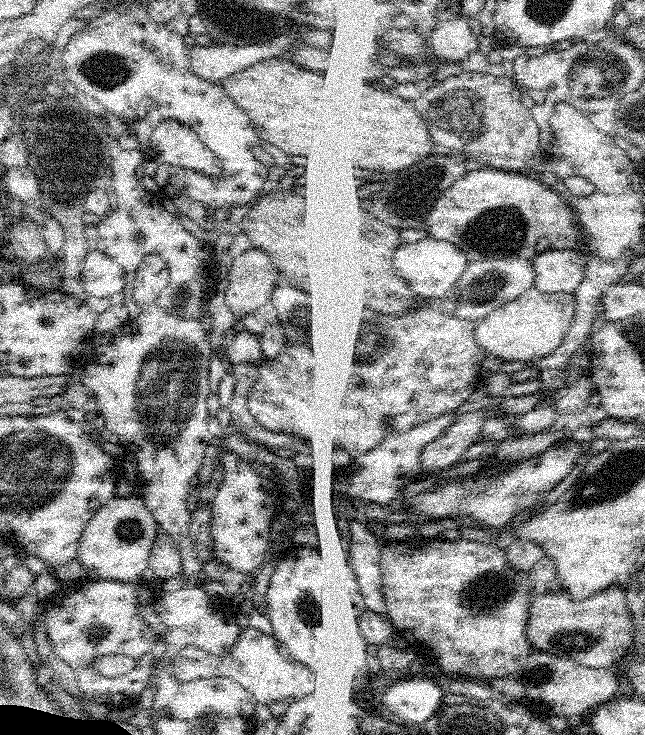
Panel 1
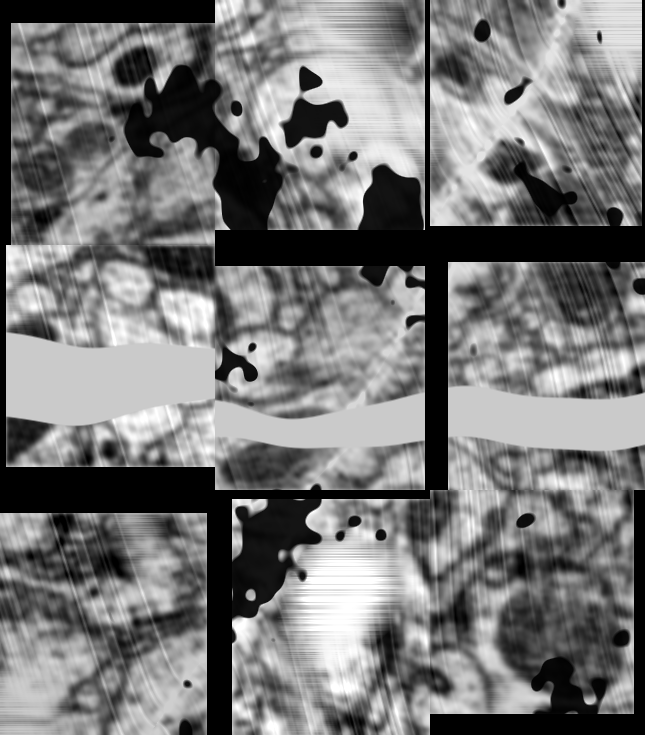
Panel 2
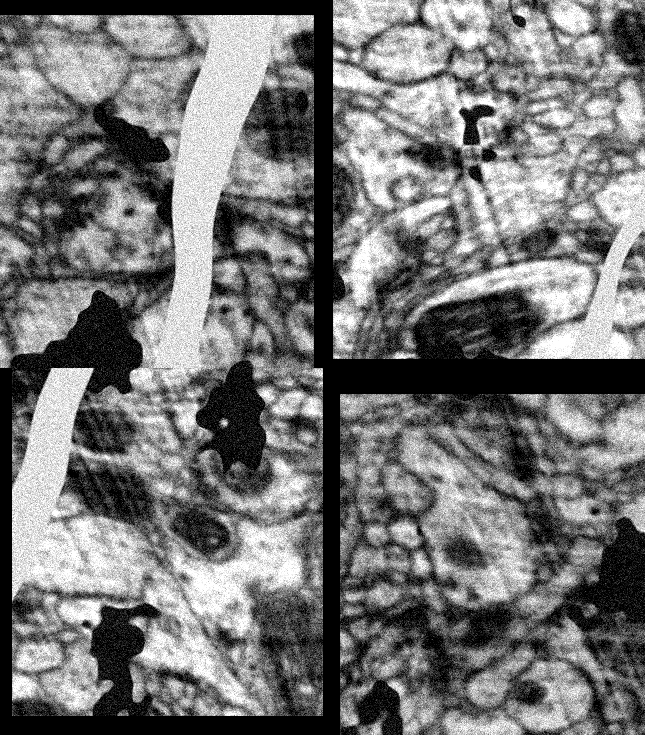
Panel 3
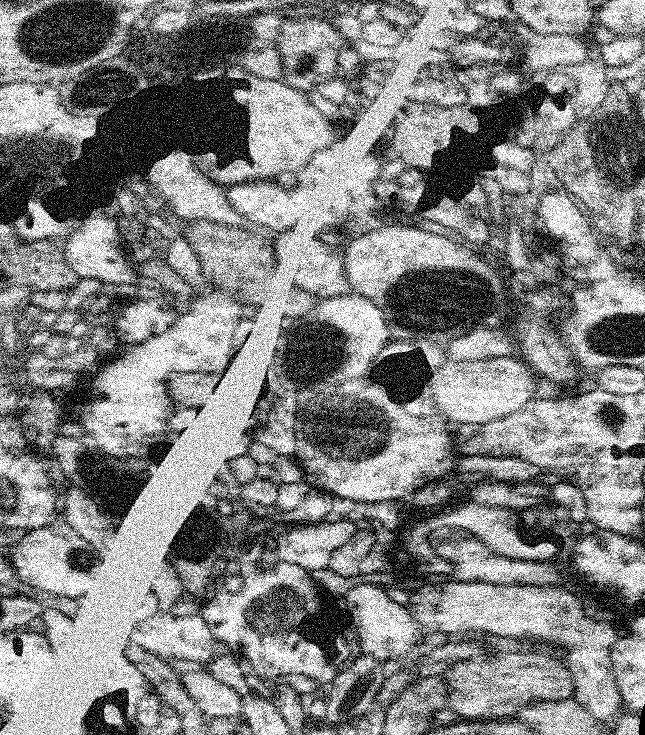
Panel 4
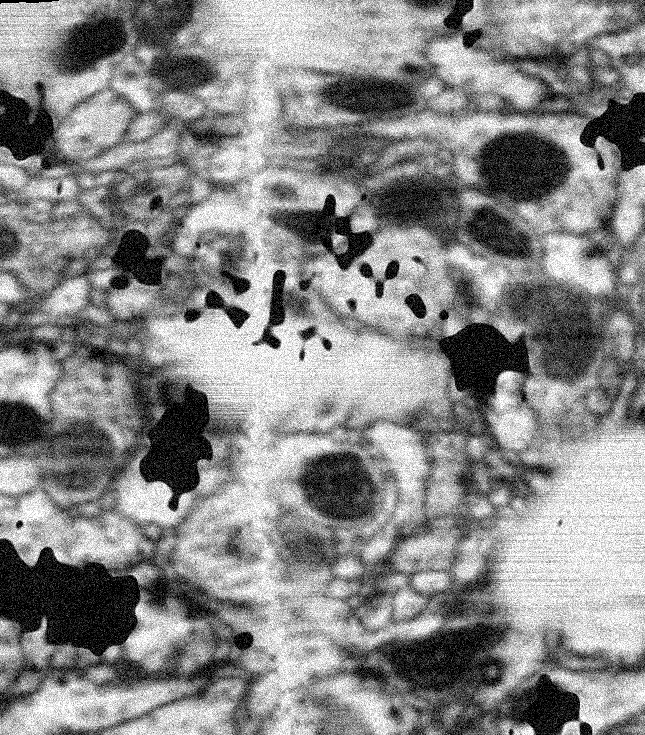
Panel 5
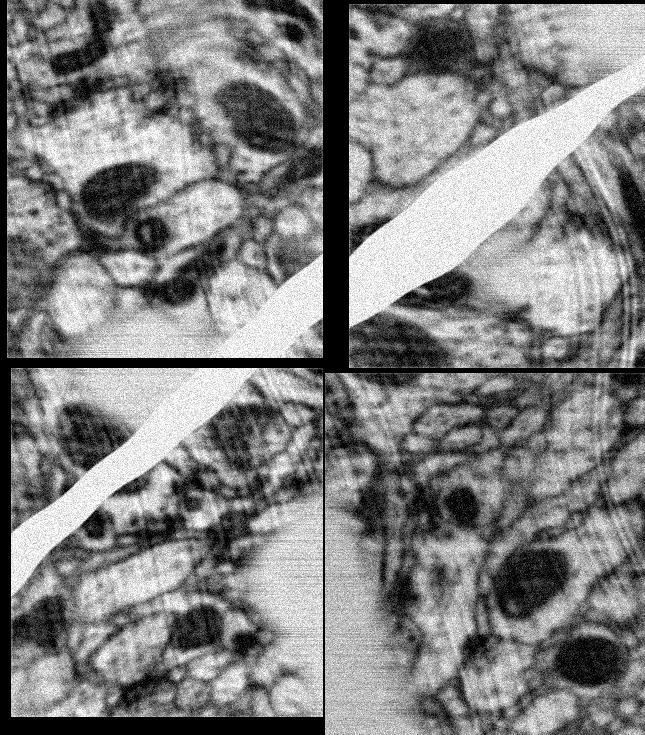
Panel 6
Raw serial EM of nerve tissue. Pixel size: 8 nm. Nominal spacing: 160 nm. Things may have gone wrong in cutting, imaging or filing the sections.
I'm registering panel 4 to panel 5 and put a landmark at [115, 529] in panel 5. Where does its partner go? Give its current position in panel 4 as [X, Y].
[527, 420]

